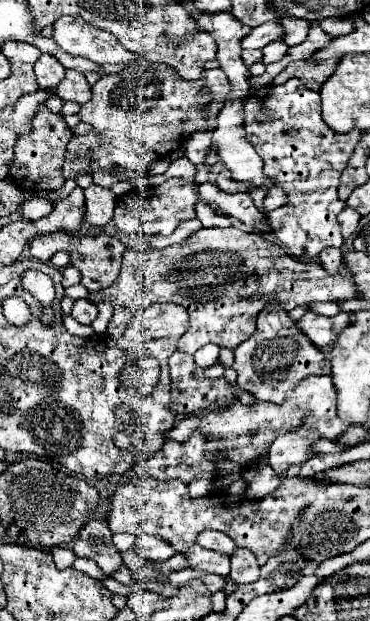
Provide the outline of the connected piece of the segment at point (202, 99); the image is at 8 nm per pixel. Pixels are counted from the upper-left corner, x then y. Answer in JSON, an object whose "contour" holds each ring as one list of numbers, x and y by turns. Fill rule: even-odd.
{"contour":[[159,65,159,69,125,69,117,75,103,75,93,87,91,101,81,105,79,111,81,121,93,125,93,131,89,135,73,135,69,141,63,163,63,177,75,179,79,173,93,175,99,169,109,171,119,179,125,179,121,173,147,175,153,161,163,159,169,151,175,151,179,147,179,139,187,139,193,131,203,127,207,119,207,115,203,115,203,107,207,107,211,101,209,95,201,95,201,89,205,89,203,85,203,79,193,83,181,79,169,65]]}

